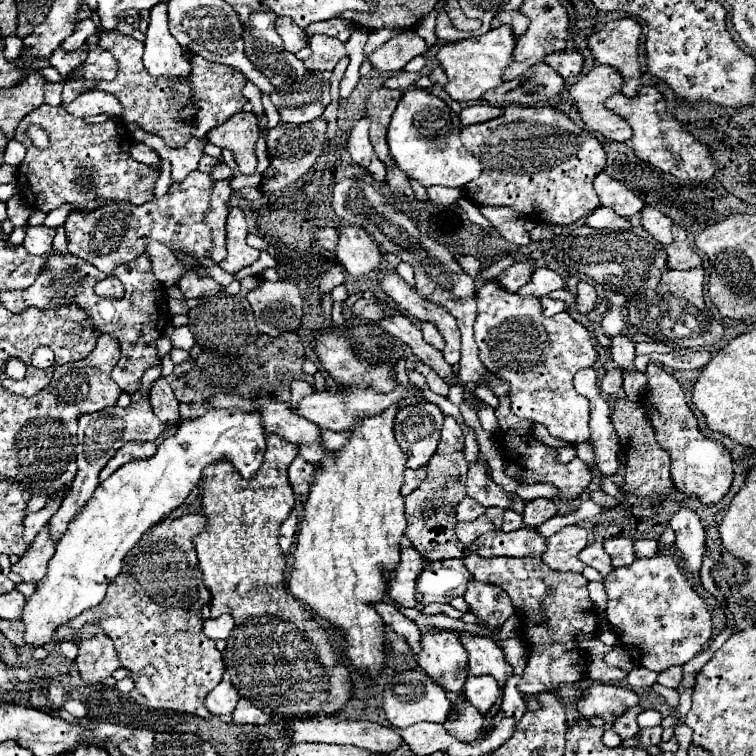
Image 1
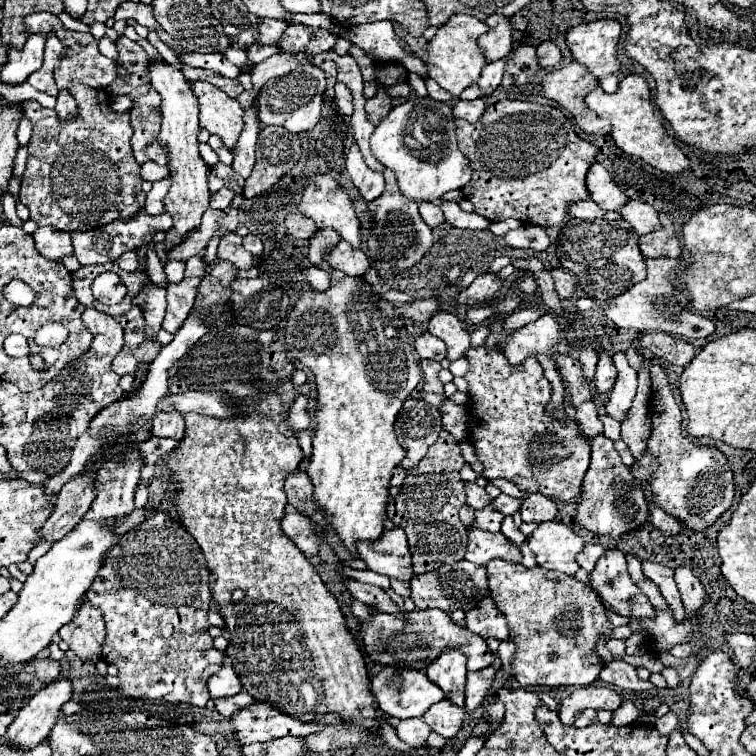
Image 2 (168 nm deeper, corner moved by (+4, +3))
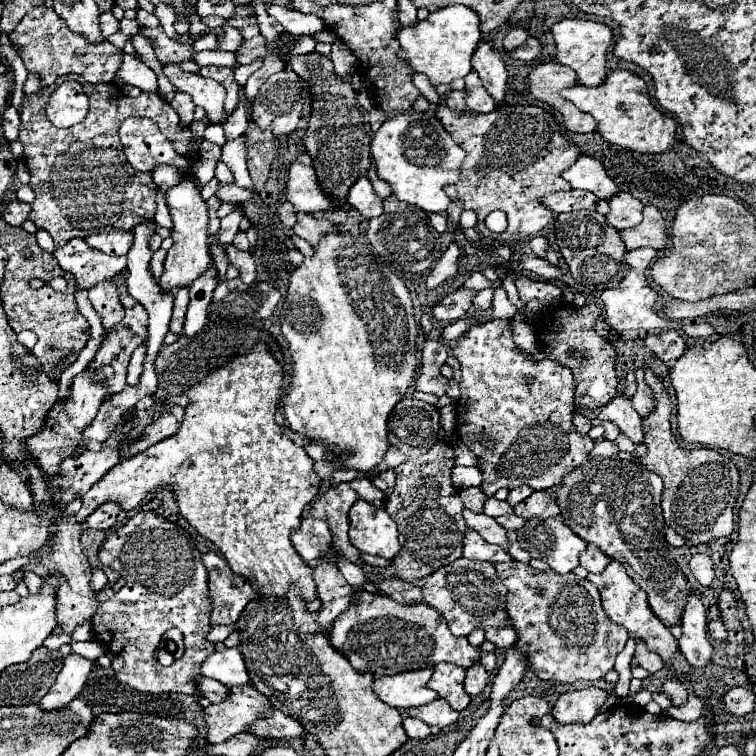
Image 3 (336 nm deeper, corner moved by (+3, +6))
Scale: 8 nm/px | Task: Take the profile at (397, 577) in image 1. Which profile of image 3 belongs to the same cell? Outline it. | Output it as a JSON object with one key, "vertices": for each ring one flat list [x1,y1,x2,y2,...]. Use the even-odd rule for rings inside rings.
{"vertices":[[357,500,349,510,349,540,359,552,381,556,385,560,393,560,401,548,397,540,397,524,393,518,383,508,373,508,367,500]]}

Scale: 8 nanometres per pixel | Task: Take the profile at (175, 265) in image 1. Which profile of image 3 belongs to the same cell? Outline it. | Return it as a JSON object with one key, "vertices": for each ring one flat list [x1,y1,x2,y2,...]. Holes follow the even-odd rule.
{"vertices":[[81,238,69,240,63,248,55,248,53,256,65,272,71,272,77,278,79,290,89,290,127,266,125,256,101,254,99,250,87,246,87,242]]}

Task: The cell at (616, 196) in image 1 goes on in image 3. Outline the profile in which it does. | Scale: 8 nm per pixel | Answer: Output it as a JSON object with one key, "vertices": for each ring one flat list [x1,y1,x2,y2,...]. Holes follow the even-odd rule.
{"vertices":[[581,154,577,158,577,162,563,172,563,178,571,184,571,188,587,190,603,200,607,200,619,192,615,182,607,176,603,164,591,156,585,156,585,154]]}

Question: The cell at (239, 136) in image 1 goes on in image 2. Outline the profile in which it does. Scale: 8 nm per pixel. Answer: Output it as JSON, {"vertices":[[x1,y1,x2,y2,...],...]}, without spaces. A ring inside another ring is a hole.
{"vertices":[[200,81,192,83,192,91,200,103,200,107,198,107,200,109,200,127,206,129,210,135,218,135,230,151,236,151,238,137,244,129,244,109,240,107,240,103,210,83,200,83]]}

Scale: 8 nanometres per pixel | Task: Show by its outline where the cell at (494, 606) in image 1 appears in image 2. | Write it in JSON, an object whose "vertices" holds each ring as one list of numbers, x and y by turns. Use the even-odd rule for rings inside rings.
{"vertices":[[486,597,484,601,480,601,480,605,476,605,476,609,466,611,466,627,484,639,496,637,496,639,504,641,510,637,510,629,506,625,506,619,496,609,492,597]]}

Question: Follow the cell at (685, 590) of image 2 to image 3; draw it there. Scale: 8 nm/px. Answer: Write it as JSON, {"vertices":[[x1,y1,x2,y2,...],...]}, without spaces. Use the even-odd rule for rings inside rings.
{"vertices":[[691,594,683,612,683,634,679,638,679,648,693,668,703,668,711,662,711,644,707,640,707,618,703,602]]}

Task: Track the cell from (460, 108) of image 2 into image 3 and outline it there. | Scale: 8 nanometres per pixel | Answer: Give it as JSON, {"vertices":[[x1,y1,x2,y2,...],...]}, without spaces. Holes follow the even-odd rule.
{"vertices":[[449,92,445,98,445,104,453,110,465,110,465,94,463,92]]}

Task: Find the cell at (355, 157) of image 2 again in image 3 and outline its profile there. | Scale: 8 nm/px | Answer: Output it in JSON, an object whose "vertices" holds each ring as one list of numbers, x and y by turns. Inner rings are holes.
{"vertices":[[359,178,347,196,349,206,353,206,365,218,377,218,383,214,383,202,375,196,369,178]]}

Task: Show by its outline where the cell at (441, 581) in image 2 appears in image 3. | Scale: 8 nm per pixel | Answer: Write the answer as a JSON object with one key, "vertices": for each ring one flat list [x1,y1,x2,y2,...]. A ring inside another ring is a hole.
{"vertices":[[459,558,455,566,443,566,437,572,415,582,421,588,425,604,433,606,445,620,455,636,469,636,475,628,505,628,513,626,505,614,505,584,497,578,493,562,477,562]]}

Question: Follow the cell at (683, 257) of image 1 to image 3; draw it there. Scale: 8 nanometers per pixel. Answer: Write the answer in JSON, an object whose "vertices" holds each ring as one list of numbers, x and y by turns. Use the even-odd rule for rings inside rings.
{"vertices":[[651,204,643,210,643,222,629,230,619,230,621,240,625,242,627,250,635,250,641,246,651,246,655,250,663,250,667,246,665,238,665,220,661,218,659,210]]}

